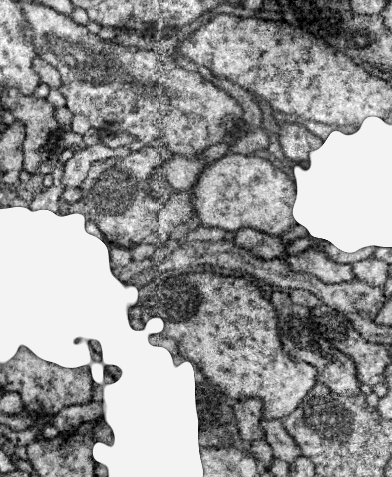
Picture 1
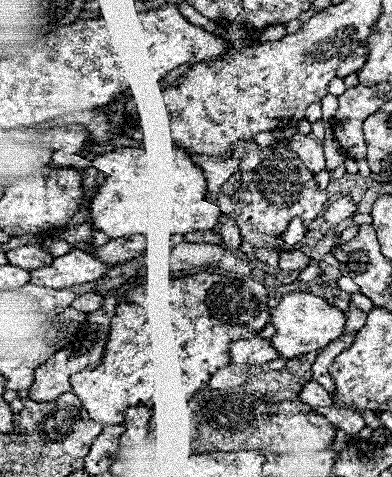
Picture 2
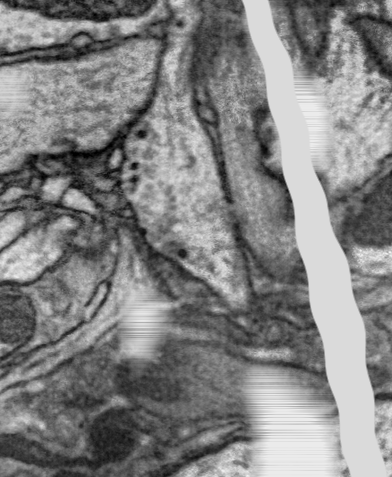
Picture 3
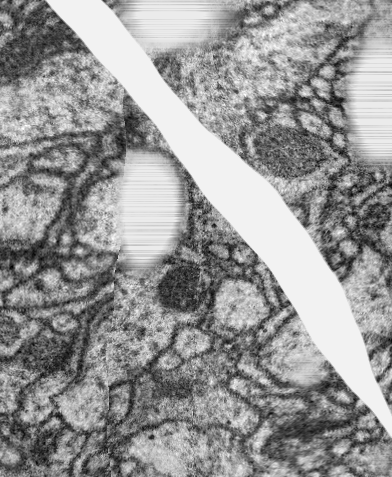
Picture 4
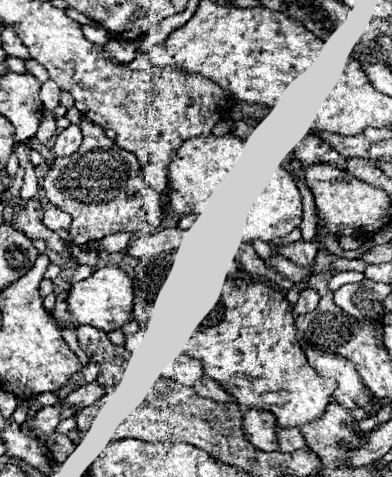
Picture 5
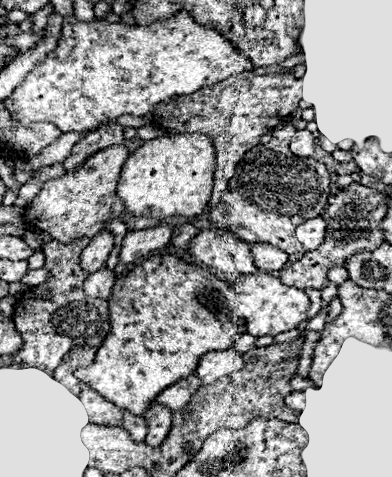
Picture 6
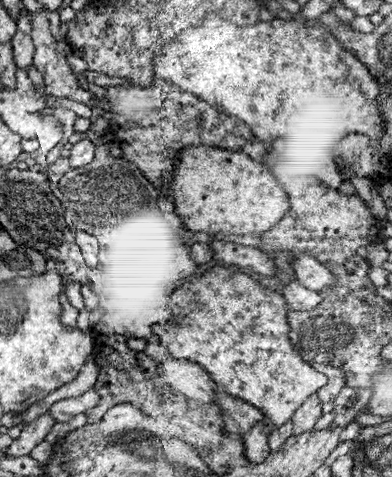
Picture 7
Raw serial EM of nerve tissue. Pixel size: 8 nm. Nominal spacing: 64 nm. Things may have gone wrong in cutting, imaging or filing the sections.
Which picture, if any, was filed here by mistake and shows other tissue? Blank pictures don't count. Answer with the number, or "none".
3

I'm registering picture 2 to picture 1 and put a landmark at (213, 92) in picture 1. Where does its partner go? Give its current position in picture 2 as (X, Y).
(179, 85)

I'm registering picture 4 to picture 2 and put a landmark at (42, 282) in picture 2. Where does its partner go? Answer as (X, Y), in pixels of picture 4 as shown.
(19, 307)

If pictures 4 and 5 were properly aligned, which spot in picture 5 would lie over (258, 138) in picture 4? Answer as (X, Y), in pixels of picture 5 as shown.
(125, 160)

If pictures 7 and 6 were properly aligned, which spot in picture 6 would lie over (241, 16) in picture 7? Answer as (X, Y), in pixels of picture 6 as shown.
(152, 19)

